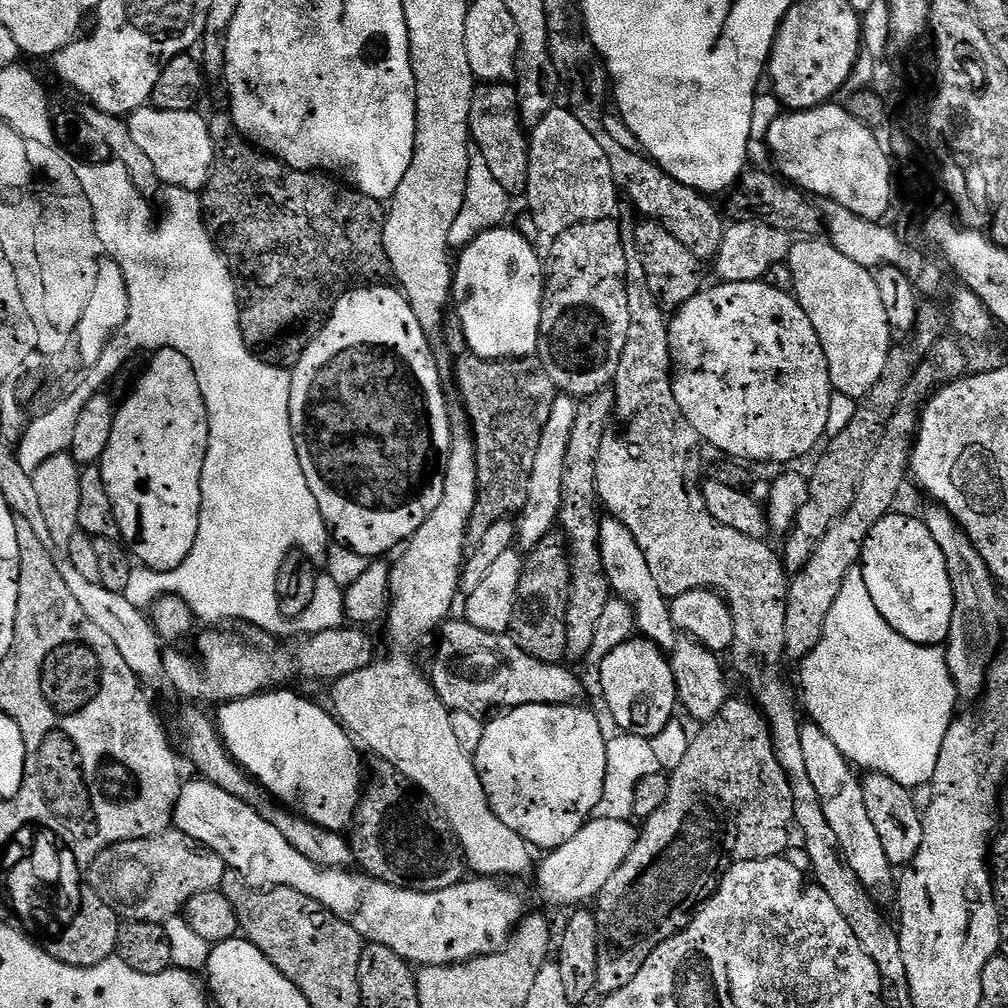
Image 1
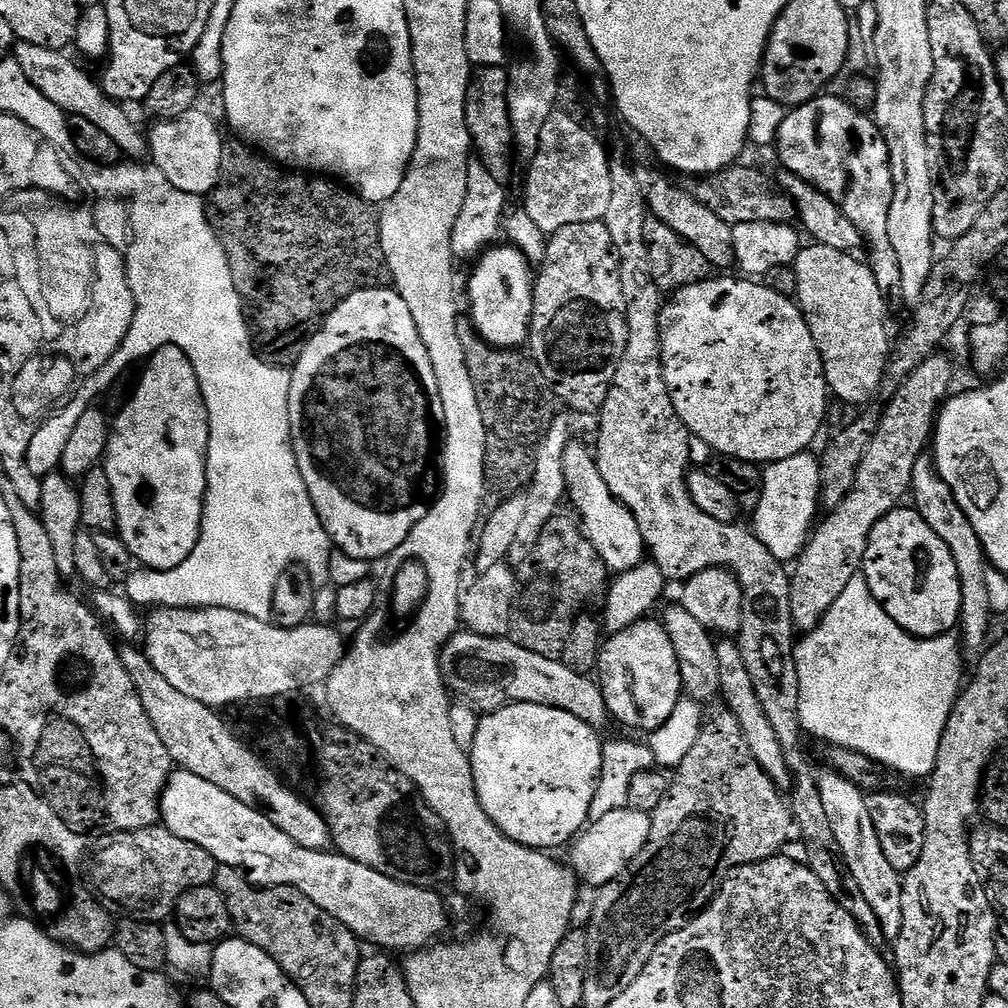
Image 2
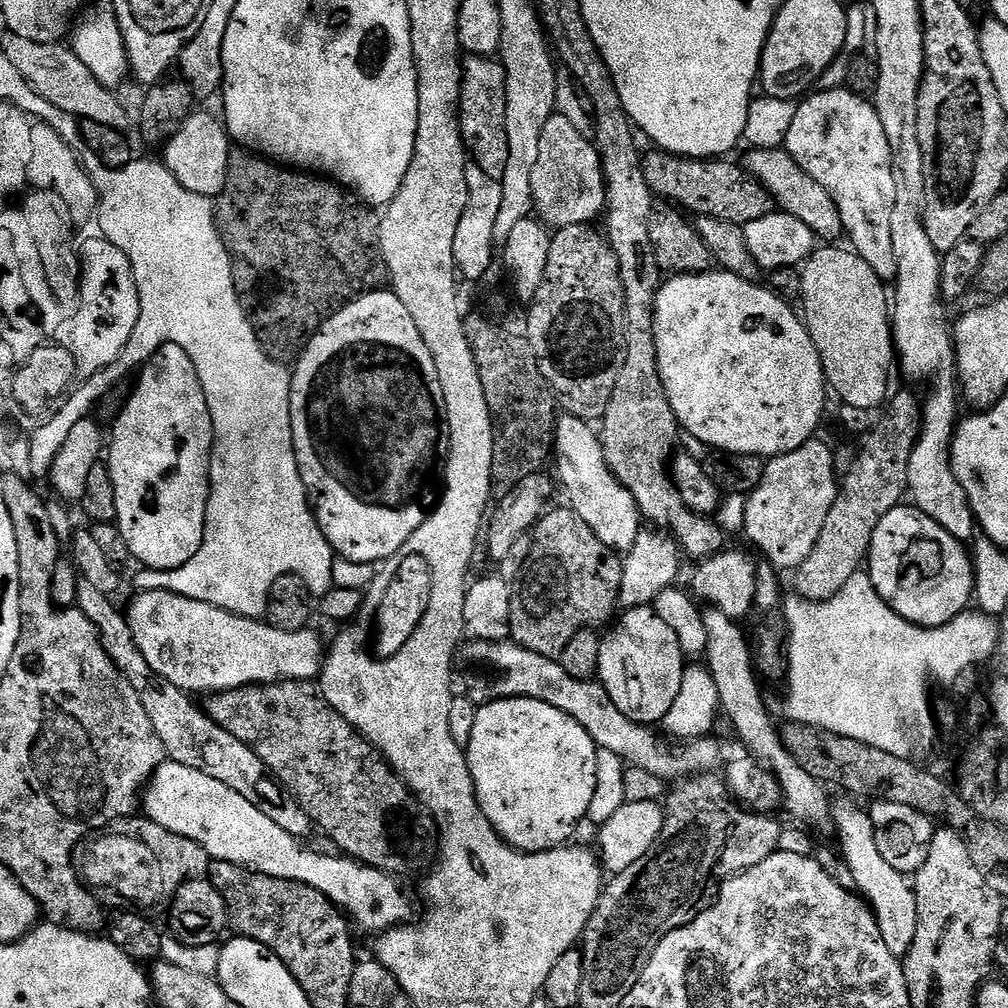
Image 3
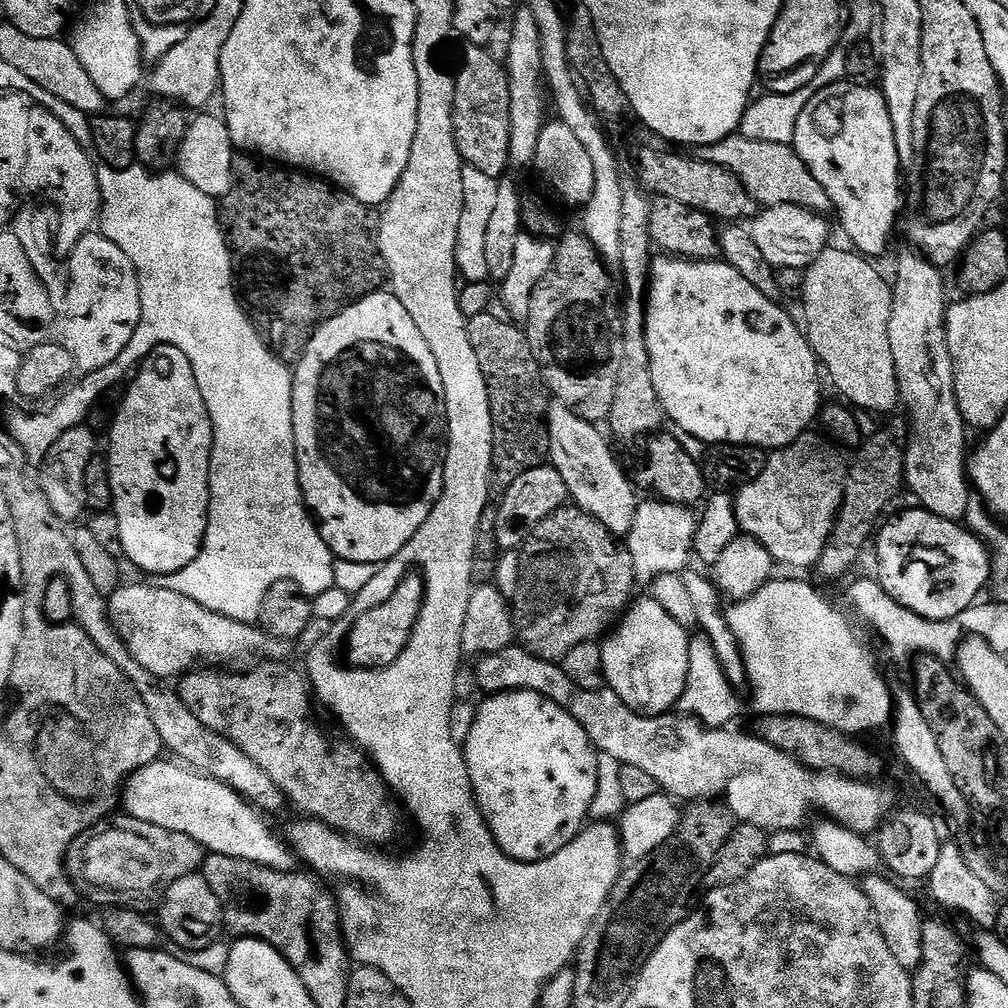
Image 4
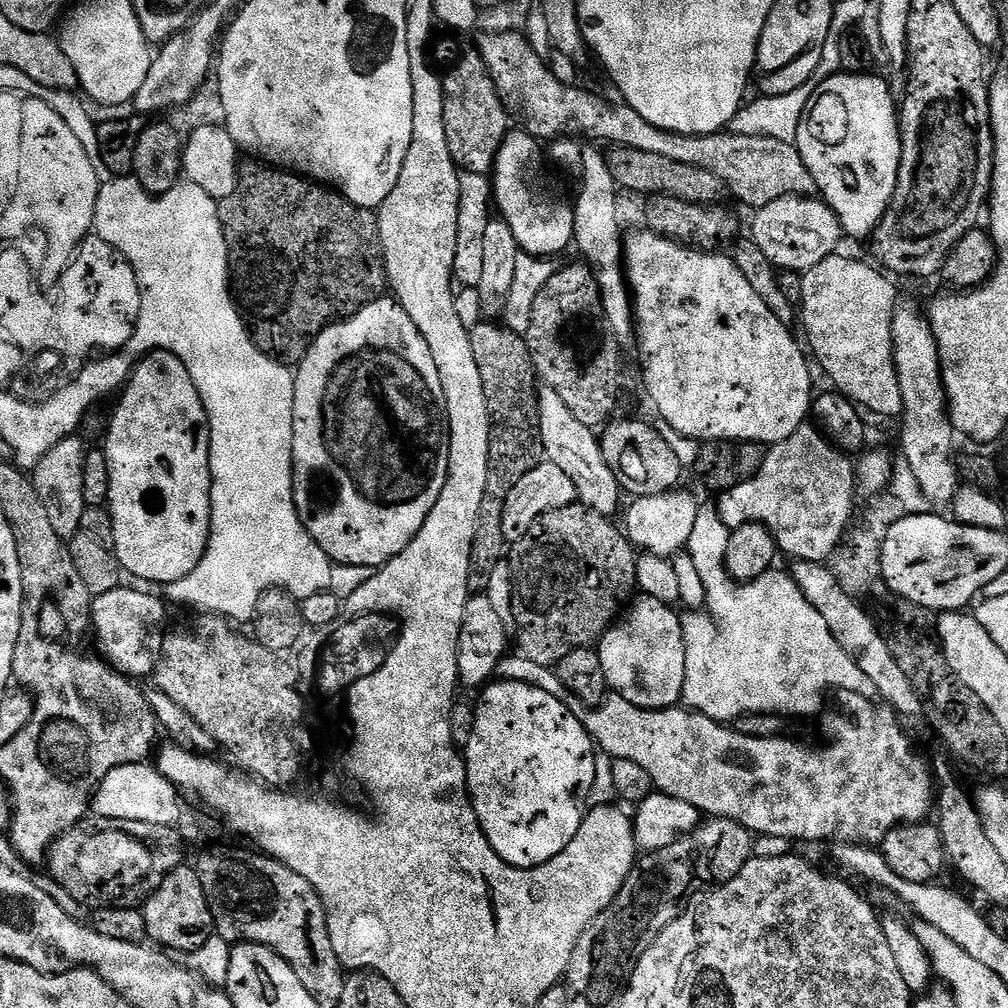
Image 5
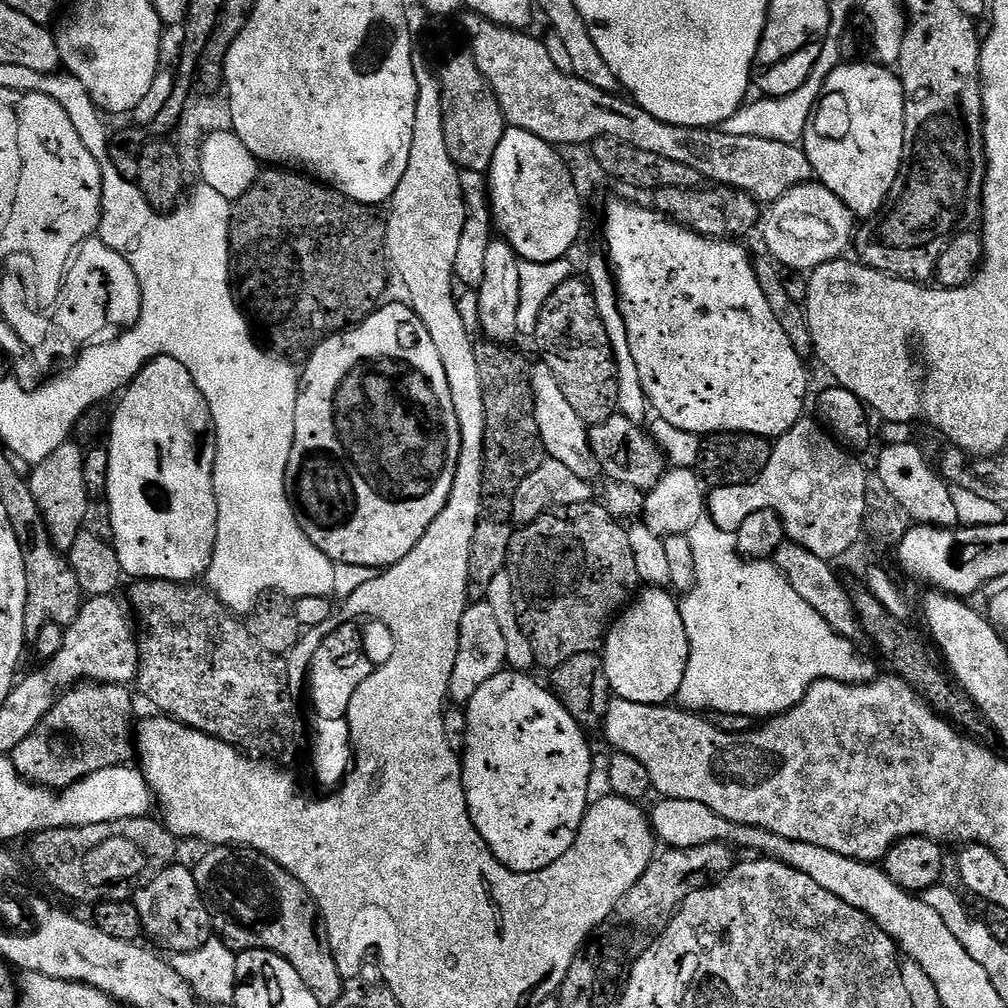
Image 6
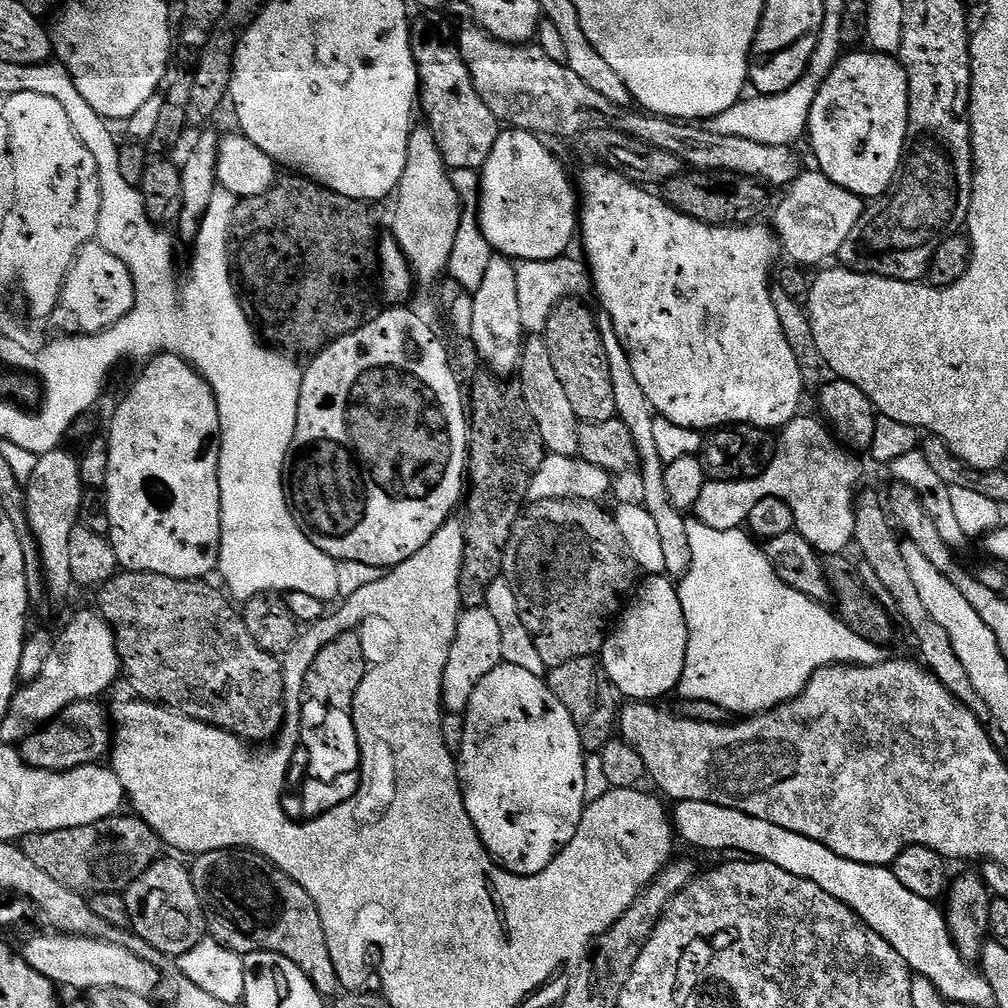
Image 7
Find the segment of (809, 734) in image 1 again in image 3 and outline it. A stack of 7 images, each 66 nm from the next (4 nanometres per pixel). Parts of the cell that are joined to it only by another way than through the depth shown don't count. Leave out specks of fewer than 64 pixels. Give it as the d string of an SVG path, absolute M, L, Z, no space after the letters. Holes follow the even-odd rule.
M840 798L832 806L832 823L836 834L840 834L840 844L842 849L842 859L849 868L849 874L852 876L851 883L855 891L866 901L869 908L876 916L878 930L882 930L882 942L886 942L886 947L890 954L901 958L908 955L910 946L914 946L914 932L918 930L918 902L913 885L905 873L894 870L894 866L889 866L886 858L882 858L882 853L878 850L878 842L874 842L876 827L872 825L871 815L859 808L859 803L853 802L848 798Z

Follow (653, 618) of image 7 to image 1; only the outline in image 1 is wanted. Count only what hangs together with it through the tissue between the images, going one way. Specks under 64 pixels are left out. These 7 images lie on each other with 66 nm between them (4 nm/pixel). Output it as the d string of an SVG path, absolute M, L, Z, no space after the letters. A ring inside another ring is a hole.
M643 638L628 639L610 651L610 654L598 665L600 688L604 691L604 700L612 707L612 716L621 733L629 736L657 736L671 720L678 708L678 693L669 657L658 645Z

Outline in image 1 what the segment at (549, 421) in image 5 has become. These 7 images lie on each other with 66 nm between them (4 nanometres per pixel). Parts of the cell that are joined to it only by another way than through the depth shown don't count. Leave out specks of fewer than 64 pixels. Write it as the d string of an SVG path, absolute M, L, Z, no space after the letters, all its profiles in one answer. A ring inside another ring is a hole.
M604 518L600 522L600 553L604 563L604 573L608 576L608 587L617 597L627 600L636 615L635 631L643 639L656 644L662 650L670 650L676 644L678 629L672 621L672 610L669 601L658 590L658 582L654 582L654 574L650 574L650 566L646 566L646 554L642 554L642 546L634 542L634 534L626 530L620 520Z

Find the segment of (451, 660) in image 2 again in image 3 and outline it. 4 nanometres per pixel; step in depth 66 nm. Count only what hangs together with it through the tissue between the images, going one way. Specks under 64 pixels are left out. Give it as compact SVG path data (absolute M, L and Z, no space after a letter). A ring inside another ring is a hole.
M472 640L459 649L458 668L459 671L460 668L464 671L464 676L468 679L468 689L466 689L468 699L473 700L478 706L488 704L492 700L509 700L510 698L534 698L538 702L546 702L550 706L570 714L570 718L574 718L574 722L578 722L578 726L582 726L588 731L590 738L596 743L597 749L610 750L611 753L620 756L625 765L638 770L647 770L650 774L658 774L658 778L662 778L666 782L680 782L693 774L708 774L716 770L720 764L718 741L712 740L713 738L701 738L685 743L683 746L673 746L667 739L659 740L652 733L655 731L649 725L636 724L630 718L626 718L626 714L622 714L622 710L618 710L618 706L614 706L614 702L610 698L610 694L606 694L603 684L595 679L570 678L570 674L566 674L566 670L562 670L559 659L534 654L523 648L521 644L511 642L495 644L489 640Z

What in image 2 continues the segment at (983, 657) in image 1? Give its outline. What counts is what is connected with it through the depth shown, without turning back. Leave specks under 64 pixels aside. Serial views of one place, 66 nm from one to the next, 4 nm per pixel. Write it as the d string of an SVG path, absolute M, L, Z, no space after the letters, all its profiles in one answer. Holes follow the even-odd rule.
M931 455L921 456L920 461L914 466L910 500L916 513L928 523L934 534L938 534L938 538L942 538L942 542L946 542L946 546L950 546L950 554L954 554L954 566L958 566L958 578L962 586L958 632L962 640L964 635L965 645L968 643L972 648L983 649L984 639L988 636L988 623L994 620L986 587L986 574L990 565L987 556L984 555L982 542L978 542L978 534L974 534L974 526L970 526L970 518L966 518L950 486L944 484L944 479L937 472L937 465Z

